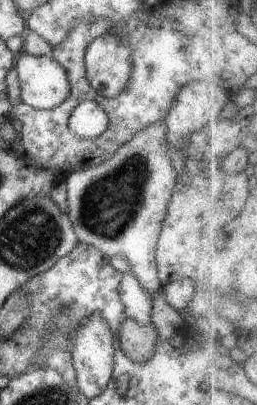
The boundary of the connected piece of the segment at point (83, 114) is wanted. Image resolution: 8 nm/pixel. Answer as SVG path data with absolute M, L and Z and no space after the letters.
M82 102L72 110L68 127L79 137L96 139L109 125L107 113L96 102Z

